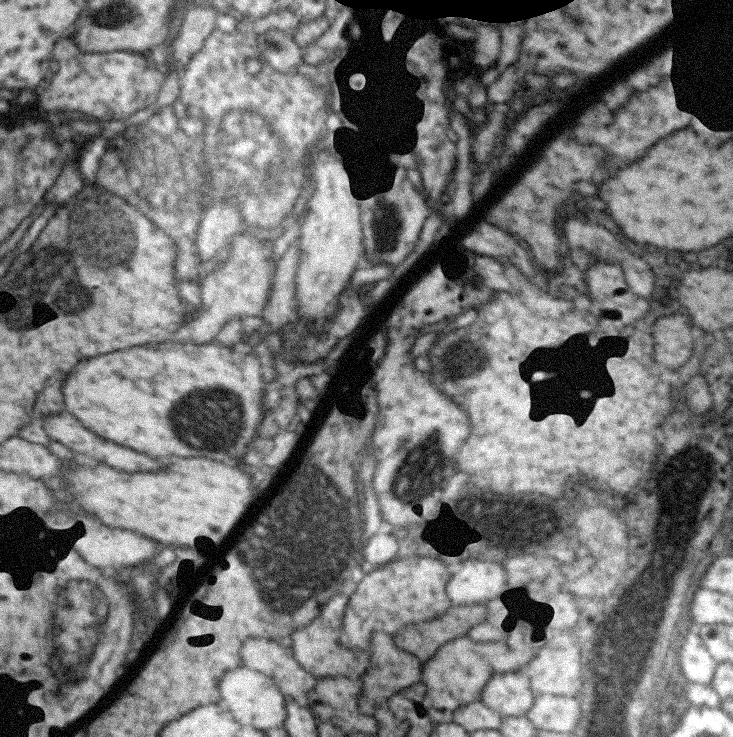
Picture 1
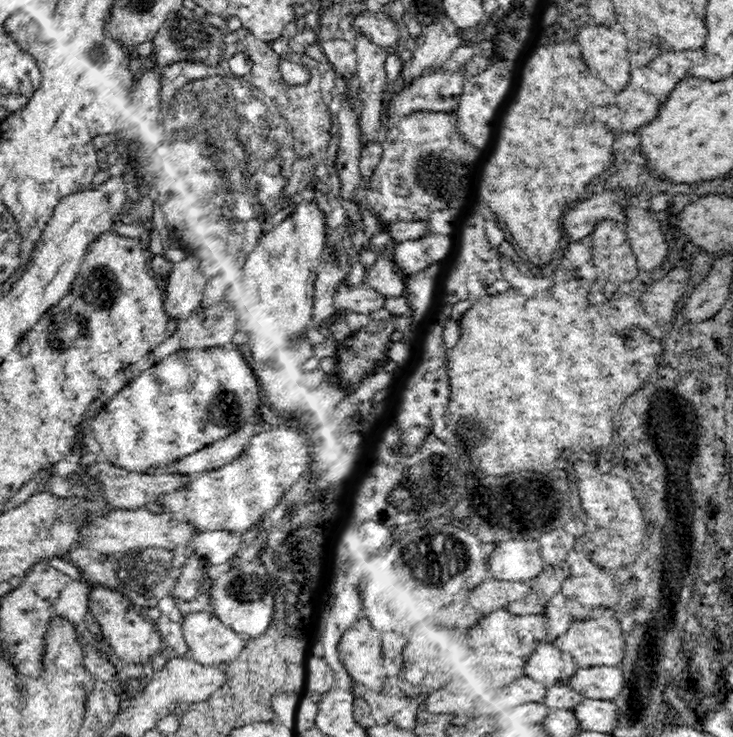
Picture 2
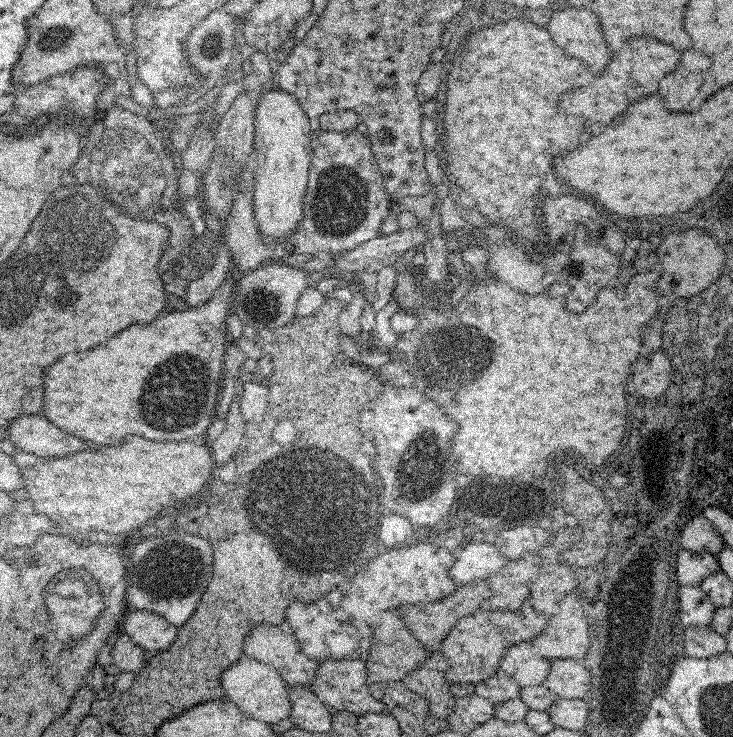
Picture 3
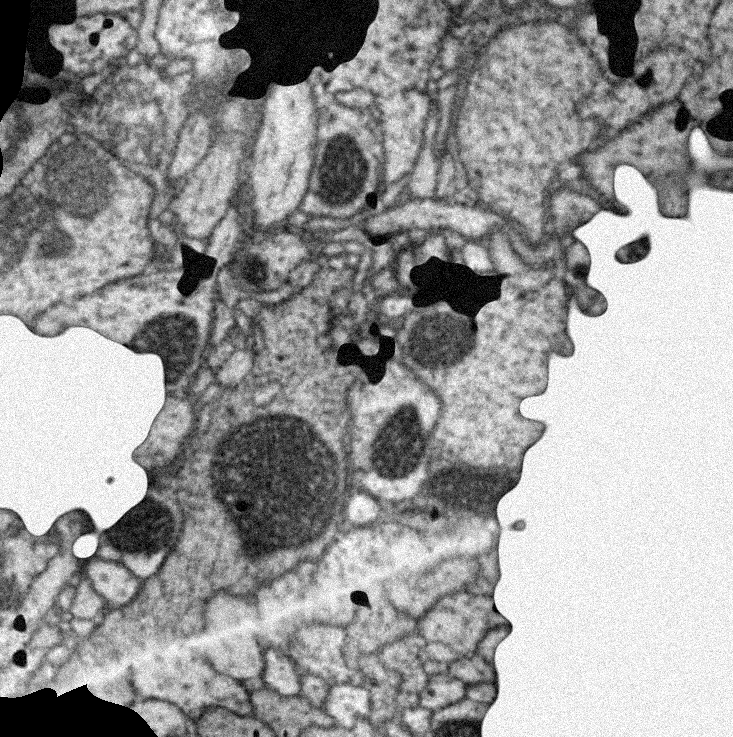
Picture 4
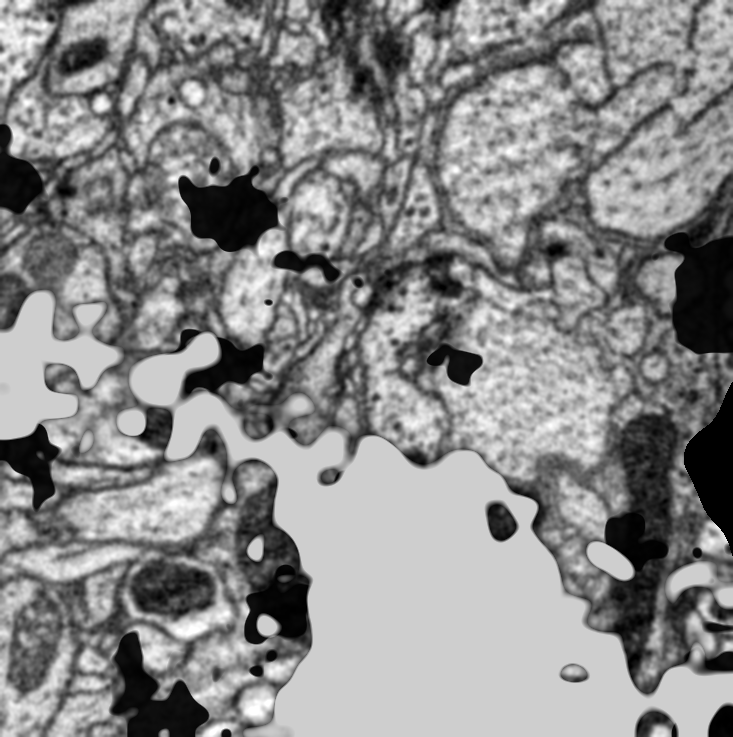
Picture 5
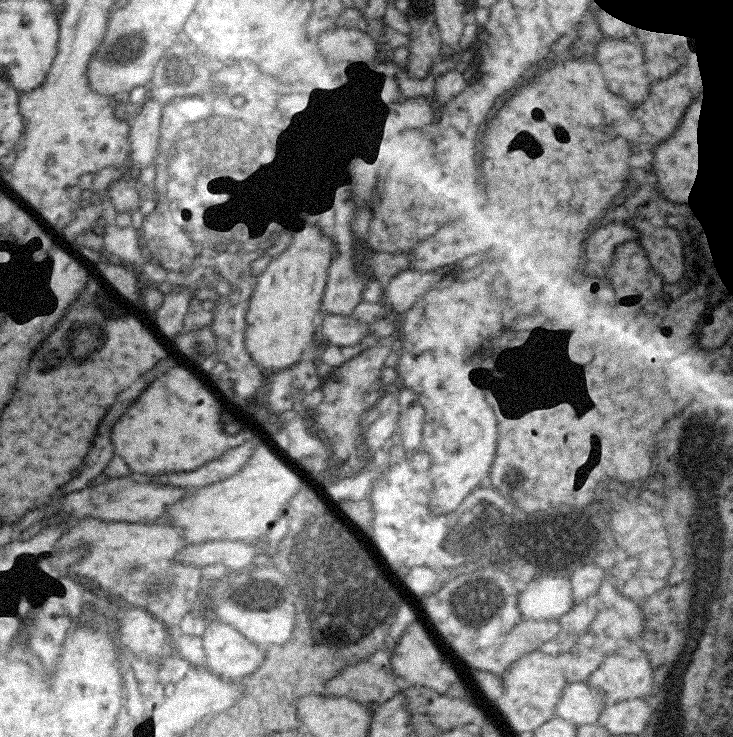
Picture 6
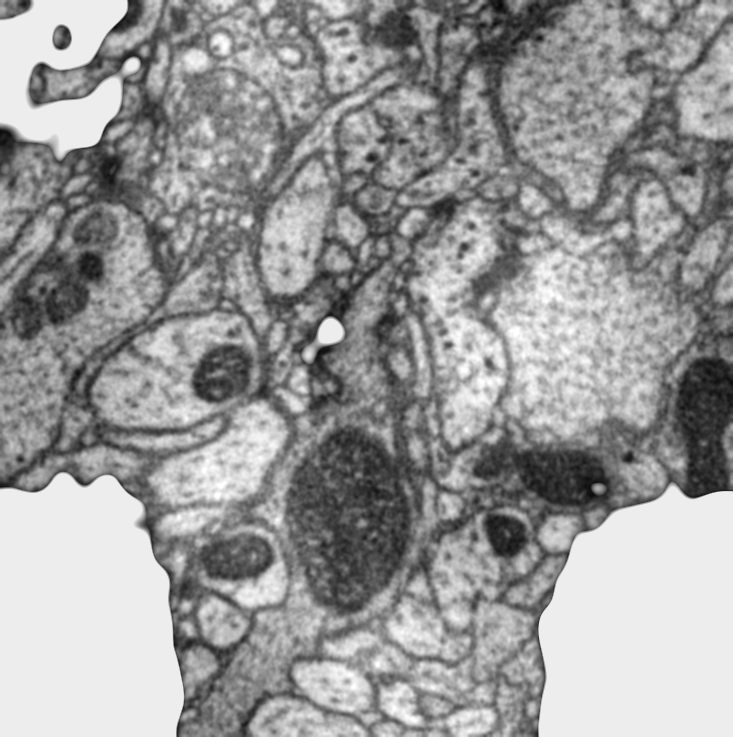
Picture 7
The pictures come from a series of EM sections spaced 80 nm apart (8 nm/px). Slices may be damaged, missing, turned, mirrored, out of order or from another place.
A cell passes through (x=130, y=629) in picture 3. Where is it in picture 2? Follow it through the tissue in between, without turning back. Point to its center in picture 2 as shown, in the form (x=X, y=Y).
(x=209, y=642)

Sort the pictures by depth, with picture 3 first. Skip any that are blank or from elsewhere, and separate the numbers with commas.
3, 4, 1, 5, 7, 6, 2

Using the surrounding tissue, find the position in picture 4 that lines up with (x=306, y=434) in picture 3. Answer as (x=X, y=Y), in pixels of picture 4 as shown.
(x=283, y=402)

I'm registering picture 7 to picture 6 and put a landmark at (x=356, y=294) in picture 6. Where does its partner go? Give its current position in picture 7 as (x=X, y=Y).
(x=361, y=228)

